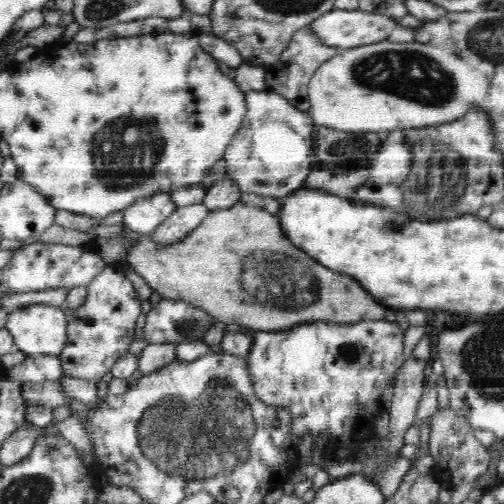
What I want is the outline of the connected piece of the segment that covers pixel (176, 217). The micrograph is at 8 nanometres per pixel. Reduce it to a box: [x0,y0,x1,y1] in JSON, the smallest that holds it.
[150,203,210,245]

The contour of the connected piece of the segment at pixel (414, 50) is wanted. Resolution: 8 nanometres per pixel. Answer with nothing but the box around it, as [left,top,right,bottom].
[308,39,489,132]

